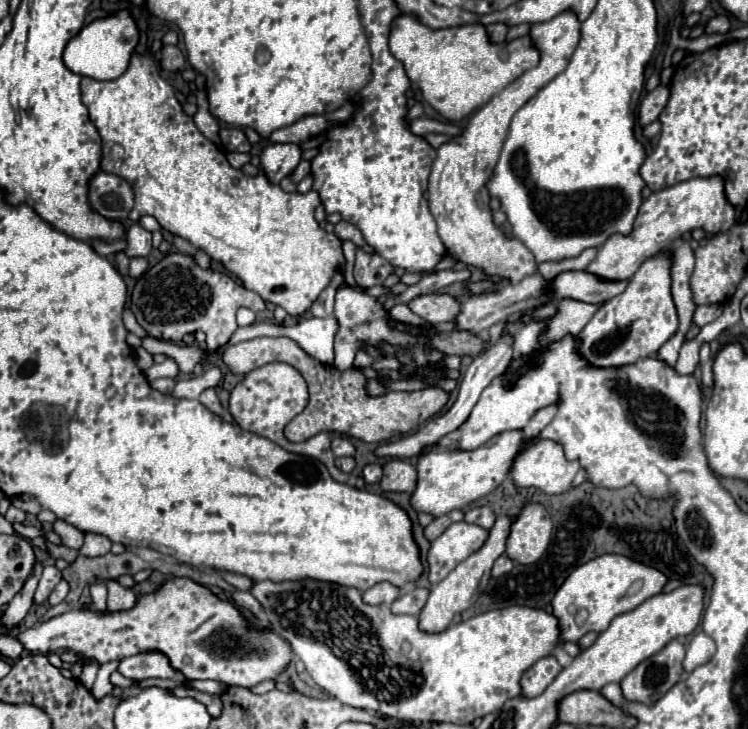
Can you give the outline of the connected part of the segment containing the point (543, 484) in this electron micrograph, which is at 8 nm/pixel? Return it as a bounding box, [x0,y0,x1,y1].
[511,443,579,493]

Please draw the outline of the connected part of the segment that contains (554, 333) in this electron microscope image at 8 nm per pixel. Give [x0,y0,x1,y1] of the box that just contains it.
[547,299,599,339]

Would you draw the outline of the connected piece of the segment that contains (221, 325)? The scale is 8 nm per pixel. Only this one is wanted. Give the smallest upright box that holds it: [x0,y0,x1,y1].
[131,253,265,353]

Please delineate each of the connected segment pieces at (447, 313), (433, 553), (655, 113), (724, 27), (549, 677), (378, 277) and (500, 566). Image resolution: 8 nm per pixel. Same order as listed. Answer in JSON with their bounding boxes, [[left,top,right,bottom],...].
[[409,293,459,325],[429,523,487,585],[637,85,669,127],[707,15,731,33],[521,655,561,697],[353,247,395,289],[493,553,513,577]]

